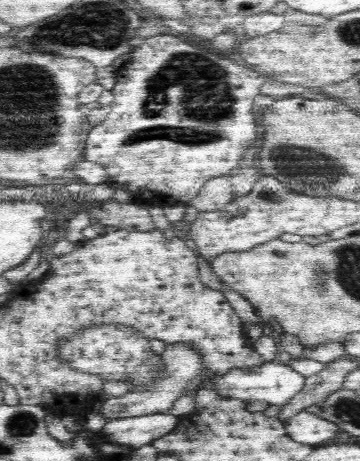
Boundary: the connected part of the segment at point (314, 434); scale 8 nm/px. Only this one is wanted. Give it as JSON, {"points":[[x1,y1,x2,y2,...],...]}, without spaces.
{"points":[[300,411,284,423,286,423,288,435,294,441,300,441,300,443,306,443,306,445,330,441,340,431,338,425,322,419,322,415,314,415,314,413,308,413,308,411]]}

